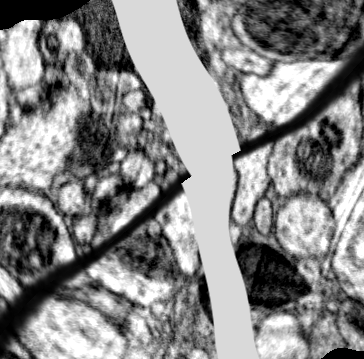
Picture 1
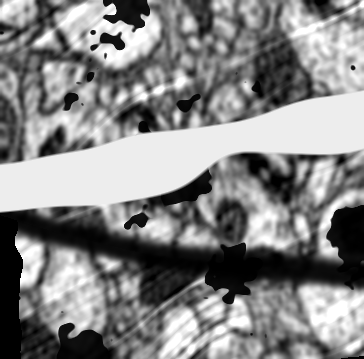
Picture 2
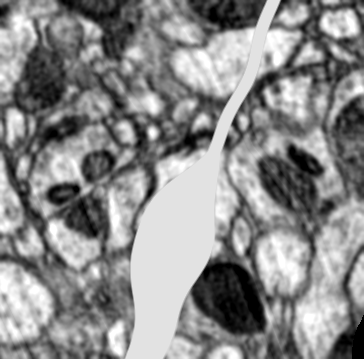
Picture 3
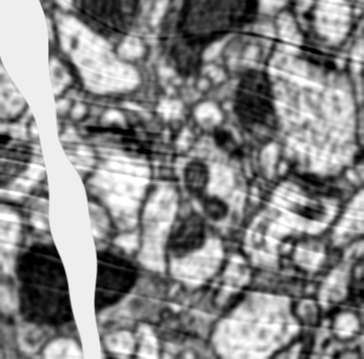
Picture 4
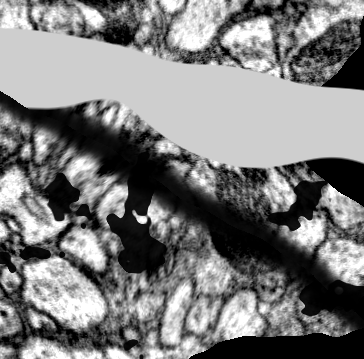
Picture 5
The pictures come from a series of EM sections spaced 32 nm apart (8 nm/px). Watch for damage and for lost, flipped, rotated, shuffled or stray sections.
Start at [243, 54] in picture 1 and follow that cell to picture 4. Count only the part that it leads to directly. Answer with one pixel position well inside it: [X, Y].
[131, 49]

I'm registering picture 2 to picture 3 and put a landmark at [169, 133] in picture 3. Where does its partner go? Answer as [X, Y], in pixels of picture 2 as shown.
[166, 112]

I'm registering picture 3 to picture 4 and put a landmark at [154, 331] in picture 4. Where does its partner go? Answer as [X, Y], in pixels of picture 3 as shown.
[114, 320]

